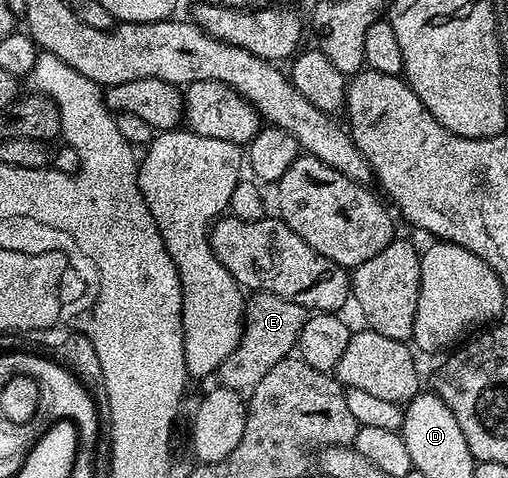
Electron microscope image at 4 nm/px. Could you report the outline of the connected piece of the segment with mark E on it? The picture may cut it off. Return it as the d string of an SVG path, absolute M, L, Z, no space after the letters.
M264 292L254 293L247 302L247 321L241 332L239 344L235 348L235 352L231 352L231 356L227 356L227 360L223 360L223 364L218 368L215 375L216 381L229 390L238 392L253 390L255 384L259 384L259 380L263 380L263 376L267 376L267 372L271 372L271 368L275 368L275 364L279 364L279 360L288 358L294 353L297 337L305 324L306 317L307 311L291 300L283 300L279 296Z

